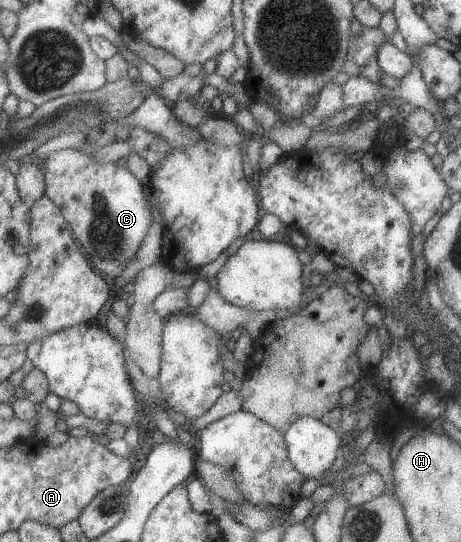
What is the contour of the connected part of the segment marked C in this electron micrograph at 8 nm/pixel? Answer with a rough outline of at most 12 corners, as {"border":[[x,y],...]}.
{"border":[[78,149],[39,162],[44,196],[114,280],[152,217],[136,177]]}

